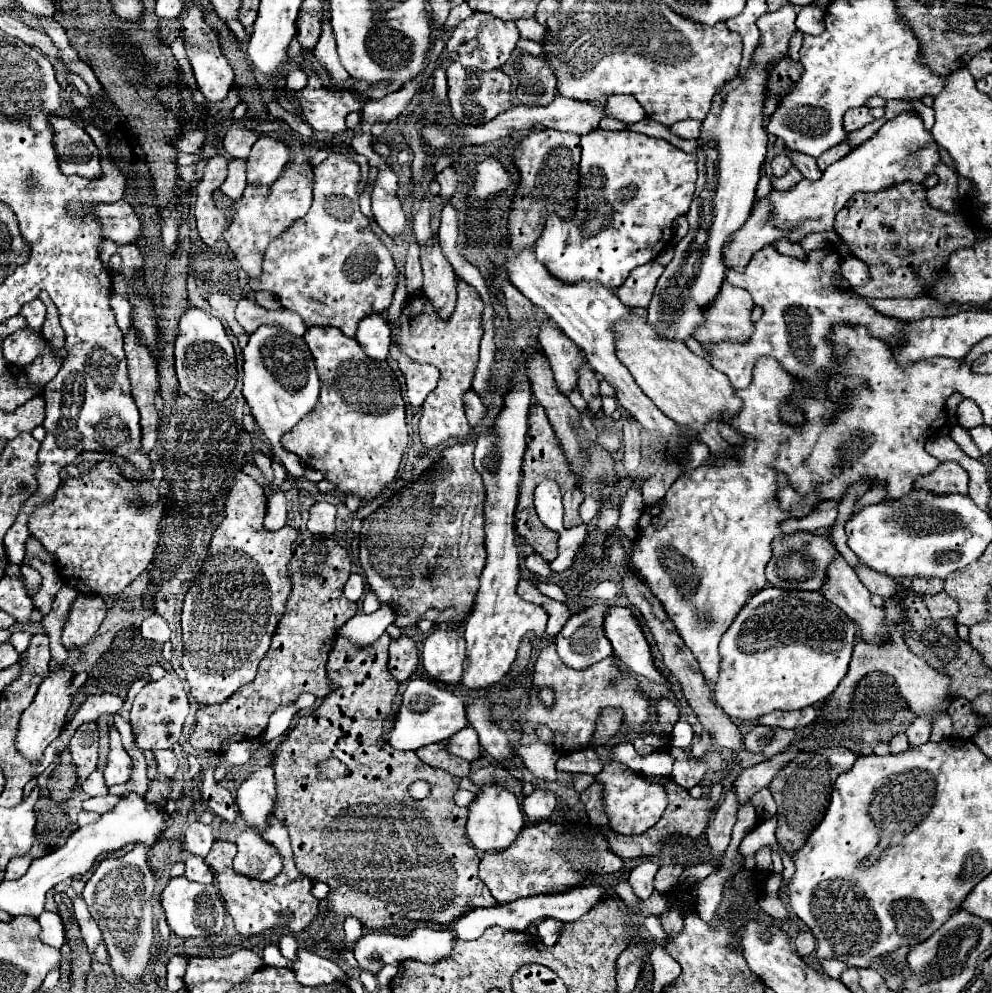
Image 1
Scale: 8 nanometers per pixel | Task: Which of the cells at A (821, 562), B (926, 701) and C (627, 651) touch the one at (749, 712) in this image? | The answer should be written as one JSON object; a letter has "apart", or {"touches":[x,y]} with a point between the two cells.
{"A":{"touches":[793,589]},"B":{"touches":[844,676]},"C":"apart"}

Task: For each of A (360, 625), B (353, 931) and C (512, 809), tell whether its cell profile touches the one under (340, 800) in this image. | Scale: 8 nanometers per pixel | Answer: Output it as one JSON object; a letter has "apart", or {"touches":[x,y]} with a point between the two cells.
{"A":{"touches":[360,647]},"B":{"touches":[357,920]},"C":{"touches":[468,836]}}

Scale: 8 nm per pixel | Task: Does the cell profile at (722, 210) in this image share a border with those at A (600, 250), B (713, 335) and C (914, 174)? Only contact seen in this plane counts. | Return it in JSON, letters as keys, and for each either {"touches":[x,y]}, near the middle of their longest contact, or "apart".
{"A":{"touches":[695,183]},"B":{"touches":[708,309]},"C":{"touches":[734,233]}}

